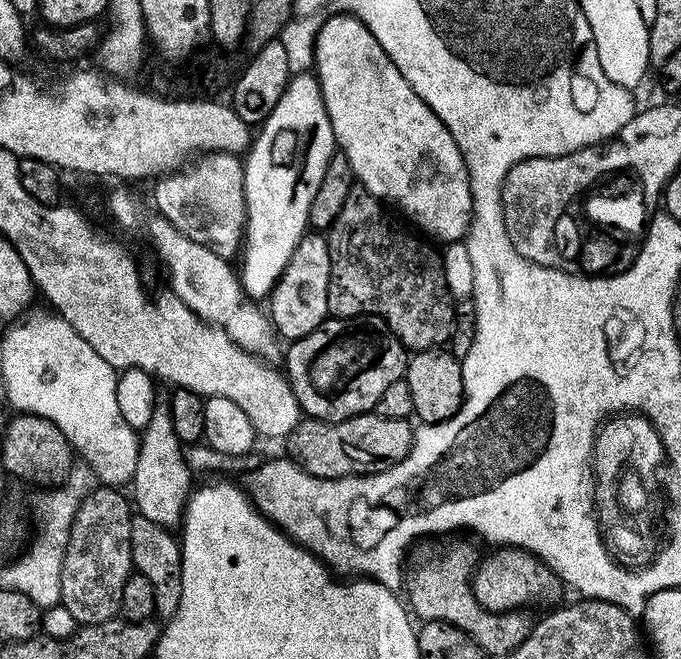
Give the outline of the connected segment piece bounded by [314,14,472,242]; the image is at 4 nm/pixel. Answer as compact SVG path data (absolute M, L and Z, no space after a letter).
M335 15L321 23L316 35L314 75L320 83L337 149L350 162L359 187L365 188L385 205L401 208L421 228L419 231L425 237L433 236L428 237L433 241L463 241L472 221L472 195L466 162L450 130L446 130L442 118L438 118L438 114L434 114L434 110L414 94L410 82L402 78L402 70L390 62L386 50L378 46L366 25L357 16Z

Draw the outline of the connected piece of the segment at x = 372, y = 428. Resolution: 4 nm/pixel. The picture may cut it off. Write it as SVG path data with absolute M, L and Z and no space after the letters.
M375 411L363 412L337 424L311 418L301 419L298 426L286 437L287 459L319 480L337 480L347 476L369 476L390 470L406 454L410 454L413 425L408 420L382 418Z

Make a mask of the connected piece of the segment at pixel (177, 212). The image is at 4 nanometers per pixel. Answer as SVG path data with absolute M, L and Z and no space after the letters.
M210 152L193 159L183 170L165 174L155 181L156 209L186 238L214 250L225 258L241 251L244 242L246 202L244 165L241 157L230 152Z

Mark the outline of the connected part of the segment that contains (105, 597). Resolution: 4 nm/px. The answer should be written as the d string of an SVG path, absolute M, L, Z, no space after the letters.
M96 486L85 500L76 505L70 538L62 558L62 594L60 604L70 610L77 625L101 624L120 616L122 586L133 572L130 530L133 505L116 486Z

